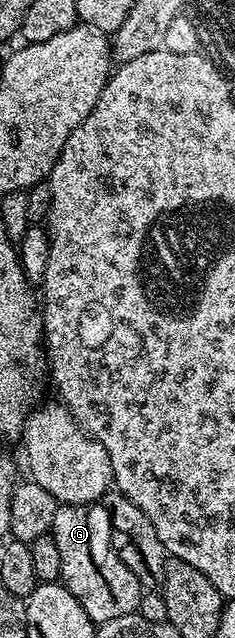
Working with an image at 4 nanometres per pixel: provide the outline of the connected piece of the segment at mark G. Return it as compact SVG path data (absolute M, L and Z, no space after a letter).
M88 502L85 506L60 505L53 516L50 535L57 544L57 556L61 556L61 585L73 592L91 622L117 620L117 616L129 616L138 611L145 591L137 576L121 564L113 548L111 514L104 506L99 502Z

